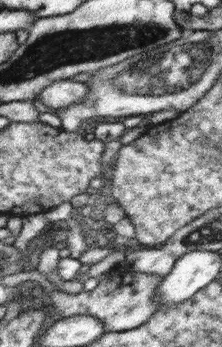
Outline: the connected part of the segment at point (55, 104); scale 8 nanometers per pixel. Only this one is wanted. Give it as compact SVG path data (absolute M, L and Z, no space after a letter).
M61 80L43 88L37 100L44 106L57 110L81 102L87 94L88 90L84 83Z

